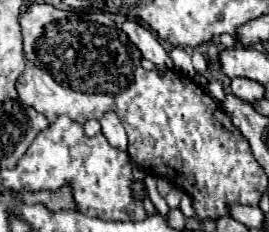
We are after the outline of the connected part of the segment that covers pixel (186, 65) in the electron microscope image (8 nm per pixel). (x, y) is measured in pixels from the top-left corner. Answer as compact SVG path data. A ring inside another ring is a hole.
M175 47L170 52L170 57L174 63L174 69L180 72L182 75L193 78L195 75L195 69L192 64L191 56L187 54L183 48Z

